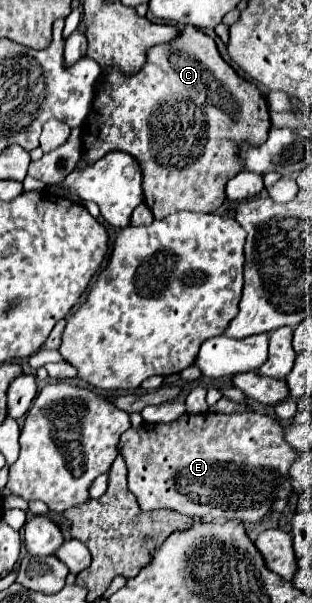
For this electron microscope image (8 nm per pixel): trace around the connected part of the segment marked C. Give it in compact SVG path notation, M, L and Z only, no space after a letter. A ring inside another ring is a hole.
M187 26L181 34L167 44L153 46L147 52L147 64L135 76L123 76L119 70L105 72L105 82L97 86L93 110L83 126L83 156L77 166L91 164L107 152L123 150L137 158L143 168L145 204L155 220L179 210L215 212L225 202L225 184L241 172L237 146L241 142L261 144L267 140L269 104L259 88L243 80L219 54L211 36L195 26Z

